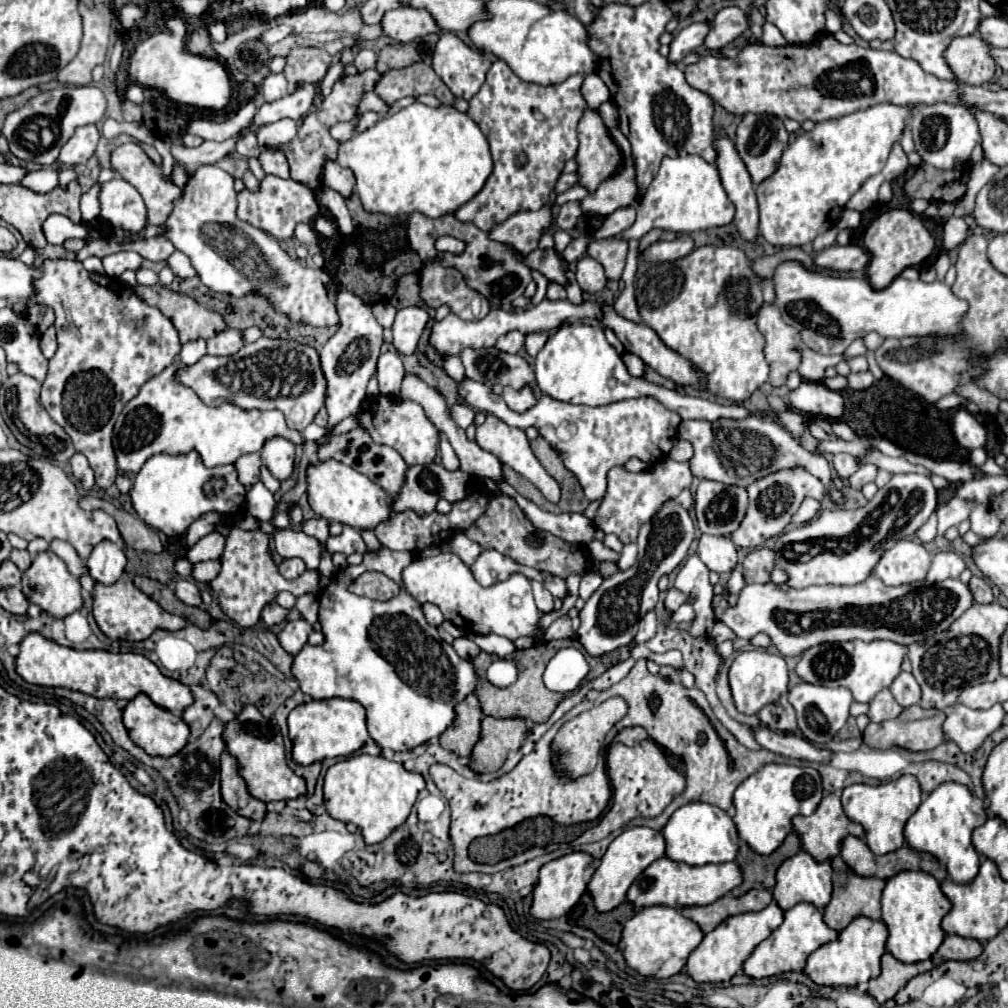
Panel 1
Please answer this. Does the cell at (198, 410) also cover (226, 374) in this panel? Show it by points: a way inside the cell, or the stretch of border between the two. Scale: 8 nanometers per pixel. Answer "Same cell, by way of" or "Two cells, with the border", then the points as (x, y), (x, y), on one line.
Two cells, with the border (183, 385), (188, 386), (188, 389), (193, 390), (205, 404), (212, 407), (219, 407), (221, 402), (230, 402), (237, 406)

